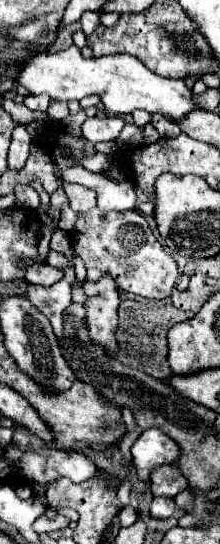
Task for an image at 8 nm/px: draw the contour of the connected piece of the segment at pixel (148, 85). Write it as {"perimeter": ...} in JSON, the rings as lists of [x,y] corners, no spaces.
{"perimeter":[[[71,46],[57,54],[41,52],[37,56],[31,56],[19,72],[19,84],[25,86],[31,94],[47,92],[51,100],[55,100],[47,110],[47,114],[53,118],[69,116],[67,102],[81,100],[91,94],[97,94],[105,106],[105,112],[115,116],[127,116],[133,110],[145,110],[149,114],[161,114],[167,120],[181,122],[189,112],[199,108],[193,100],[193,90],[187,88],[183,80],[163,78],[145,68],[145,64],[141,64],[131,54],[83,58],[77,46]]]}

